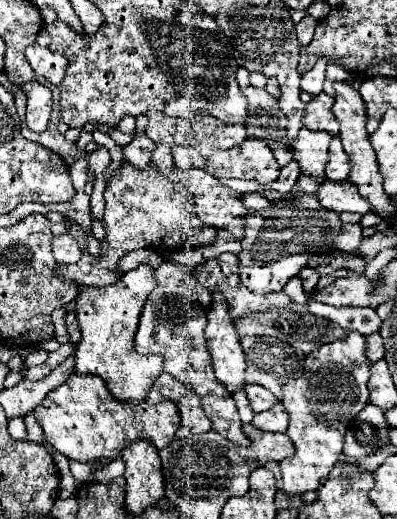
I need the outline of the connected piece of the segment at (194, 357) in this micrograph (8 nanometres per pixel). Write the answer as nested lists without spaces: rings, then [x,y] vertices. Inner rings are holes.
[[[162,262],[154,270],[154,278],[156,288],[148,294],[144,302],[138,332],[134,338],[136,350],[140,354],[160,354],[164,358],[164,372],[168,372],[170,376],[174,376],[200,396],[202,410],[210,418],[212,428],[230,442],[238,446],[248,446],[250,440],[242,434],[242,420],[238,416],[236,402],[232,394],[224,388],[224,384],[220,384],[220,380],[216,380],[214,376],[212,358],[204,338],[204,328],[208,324],[206,318],[208,308],[202,306],[200,302],[190,302],[184,296],[184,290],[192,288],[192,276],[188,268],[174,262]]]

